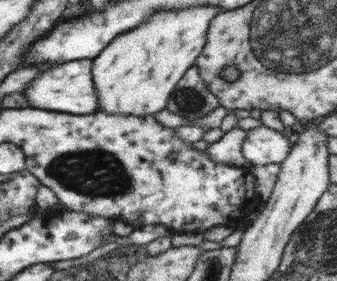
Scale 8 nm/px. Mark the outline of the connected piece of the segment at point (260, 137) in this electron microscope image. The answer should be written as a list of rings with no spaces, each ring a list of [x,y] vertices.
[[[264,125],[246,130],[241,153],[246,165],[280,164],[291,149],[291,133],[281,133]]]

